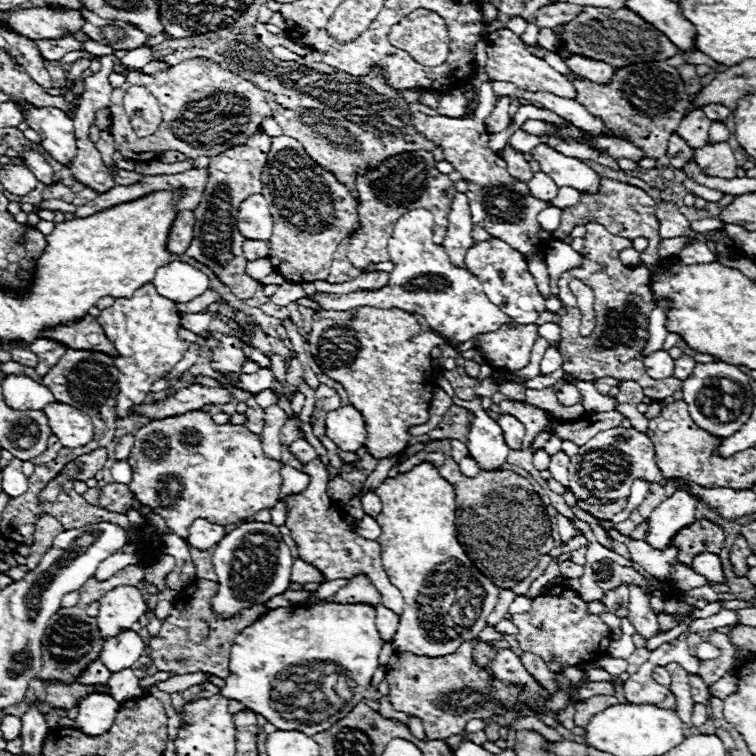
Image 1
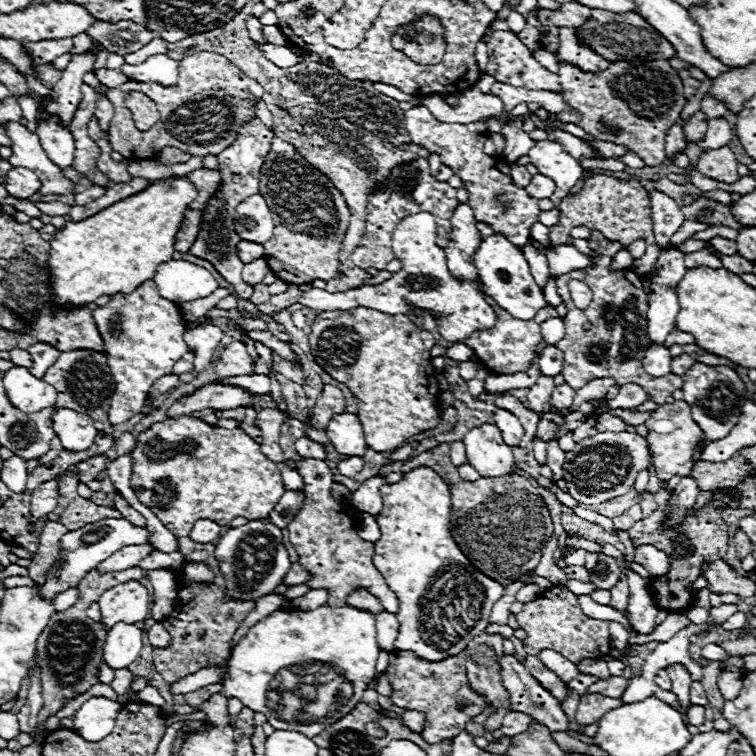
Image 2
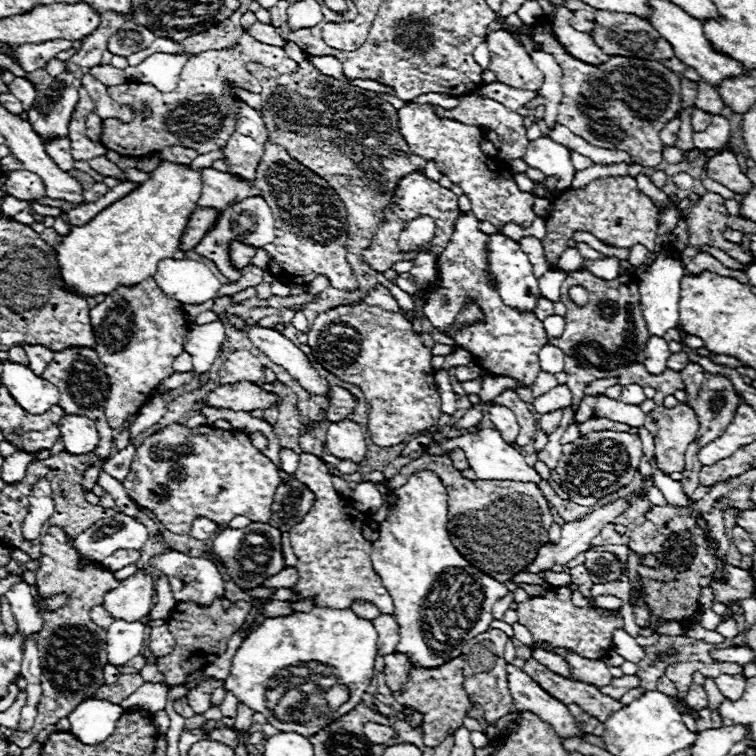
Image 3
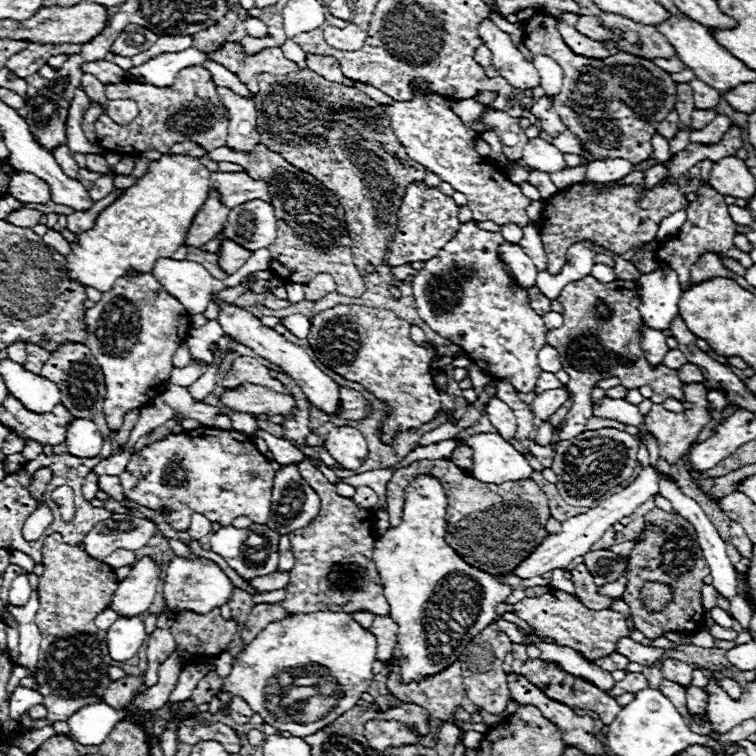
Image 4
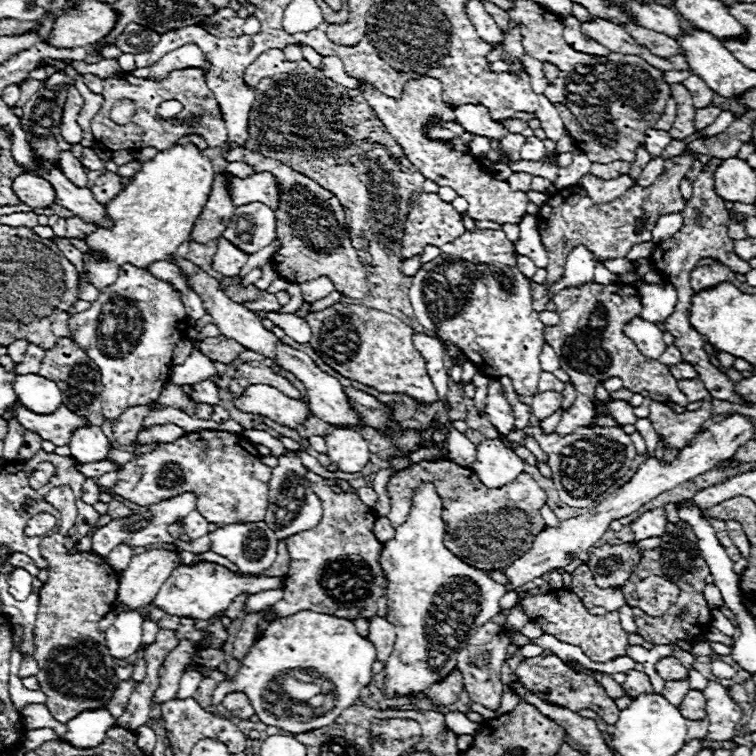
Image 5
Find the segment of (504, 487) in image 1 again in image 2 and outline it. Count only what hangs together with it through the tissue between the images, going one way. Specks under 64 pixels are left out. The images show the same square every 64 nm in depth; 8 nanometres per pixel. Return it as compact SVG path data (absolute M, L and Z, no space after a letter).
M438 444L432 450L426 450L414 456L412 460L406 460L402 466L402 474L418 466L430 466L450 486L452 536L460 550L480 572L508 586L512 582L522 580L522 576L526 576L538 566L542 550L546 548L548 536L554 532L554 528L542 496L526 478L518 474L508 474L468 482L460 478L458 468L450 462L448 444Z

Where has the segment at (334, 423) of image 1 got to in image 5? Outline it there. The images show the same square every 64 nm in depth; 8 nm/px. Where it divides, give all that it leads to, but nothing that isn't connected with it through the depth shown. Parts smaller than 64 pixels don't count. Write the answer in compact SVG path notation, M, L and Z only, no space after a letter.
M336 428L326 436L328 458L338 464L342 472L360 472L368 464L368 444L366 440L350 430L350 428Z

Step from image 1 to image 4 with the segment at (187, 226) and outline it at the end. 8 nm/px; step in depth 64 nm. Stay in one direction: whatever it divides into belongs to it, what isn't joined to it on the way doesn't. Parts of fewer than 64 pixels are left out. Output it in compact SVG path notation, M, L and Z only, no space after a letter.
M212 192L208 196L208 200L204 202L204 206L200 208L200 212L196 214L196 218L190 224L190 230L184 238L186 246L202 246L208 240L212 240L226 224L228 218L228 208L218 200L216 192Z

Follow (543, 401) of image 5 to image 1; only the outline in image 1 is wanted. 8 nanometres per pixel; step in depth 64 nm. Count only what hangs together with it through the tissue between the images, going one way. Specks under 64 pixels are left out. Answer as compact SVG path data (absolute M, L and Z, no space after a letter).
M564 384L556 396L562 406L574 406L580 402L580 390L574 384Z

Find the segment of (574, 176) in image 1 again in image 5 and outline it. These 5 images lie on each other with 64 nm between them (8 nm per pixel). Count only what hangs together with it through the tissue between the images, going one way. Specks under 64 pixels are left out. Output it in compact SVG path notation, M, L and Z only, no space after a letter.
M530 136L526 138L526 144L522 146L522 160L530 160L530 162L538 162L538 160L546 160L546 146L540 138Z

